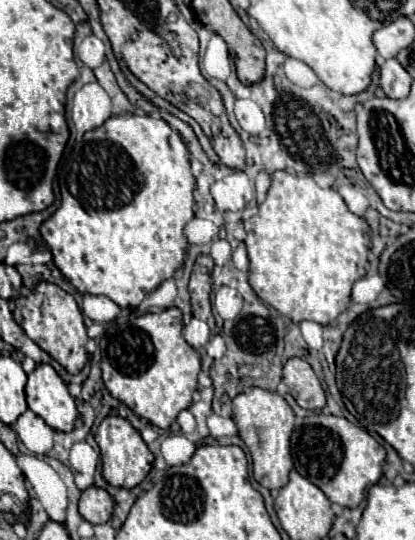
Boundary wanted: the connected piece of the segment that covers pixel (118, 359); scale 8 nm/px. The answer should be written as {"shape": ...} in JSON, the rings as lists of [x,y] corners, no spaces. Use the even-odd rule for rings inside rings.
{"shape":[[[176,307],[146,313],[132,321],[114,321],[106,325],[106,333],[100,339],[102,351],[102,381],[110,395],[122,403],[126,403],[138,417],[154,423],[160,429],[168,429],[180,411],[192,405],[192,395],[198,385],[200,373],[200,353],[192,349],[182,337],[182,313]]]}

